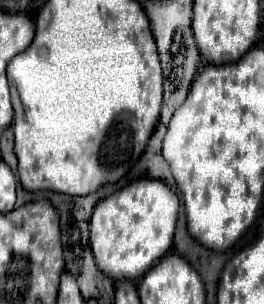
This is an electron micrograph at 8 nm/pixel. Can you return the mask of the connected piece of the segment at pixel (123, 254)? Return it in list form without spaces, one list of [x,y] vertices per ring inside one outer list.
[[[159,178],[133,180],[131,184],[113,192],[111,196],[99,200],[89,222],[89,242],[97,266],[115,280],[123,280],[123,278],[139,280],[151,266],[155,266],[155,262],[159,262],[159,258],[163,258],[169,252],[173,244],[177,212],[179,212],[179,200],[175,192],[171,192],[169,186]]]

